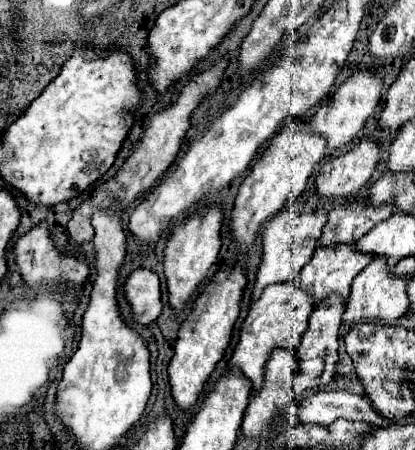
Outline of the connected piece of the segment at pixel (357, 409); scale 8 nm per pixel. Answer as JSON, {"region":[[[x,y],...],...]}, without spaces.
{"region":[[[318,390],[300,402],[292,418],[294,422],[316,422],[324,426],[336,418],[360,420],[372,426],[380,426],[384,420],[364,396],[350,390]]]}

